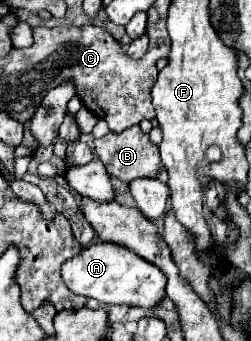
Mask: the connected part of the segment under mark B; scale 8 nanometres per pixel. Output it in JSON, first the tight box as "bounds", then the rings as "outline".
{"bounds":[94,125,168,183],"outline":[[[132,125],[128,129],[124,129],[122,133],[106,133],[100,139],[94,139],[94,153],[98,155],[98,159],[104,163],[106,171],[122,181],[132,181],[136,177],[154,177],[160,179],[162,183],[168,181],[168,173],[160,161],[160,153],[158,153],[158,145],[154,145],[150,141],[150,137],[146,133],[142,133],[142,129],[138,125]]]}

